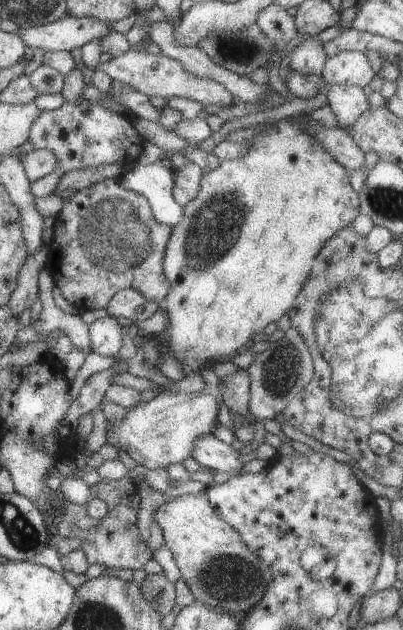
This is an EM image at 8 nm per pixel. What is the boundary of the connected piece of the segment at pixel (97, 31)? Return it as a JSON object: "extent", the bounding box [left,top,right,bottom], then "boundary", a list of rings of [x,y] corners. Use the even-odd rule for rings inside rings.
{"extent":[16,16,110,51],"boundary":[[[63,16],[51,23],[20,28],[16,34],[25,42],[28,50],[42,49],[46,51],[72,51],[94,39],[102,39],[110,32],[106,21],[94,17]]]}

